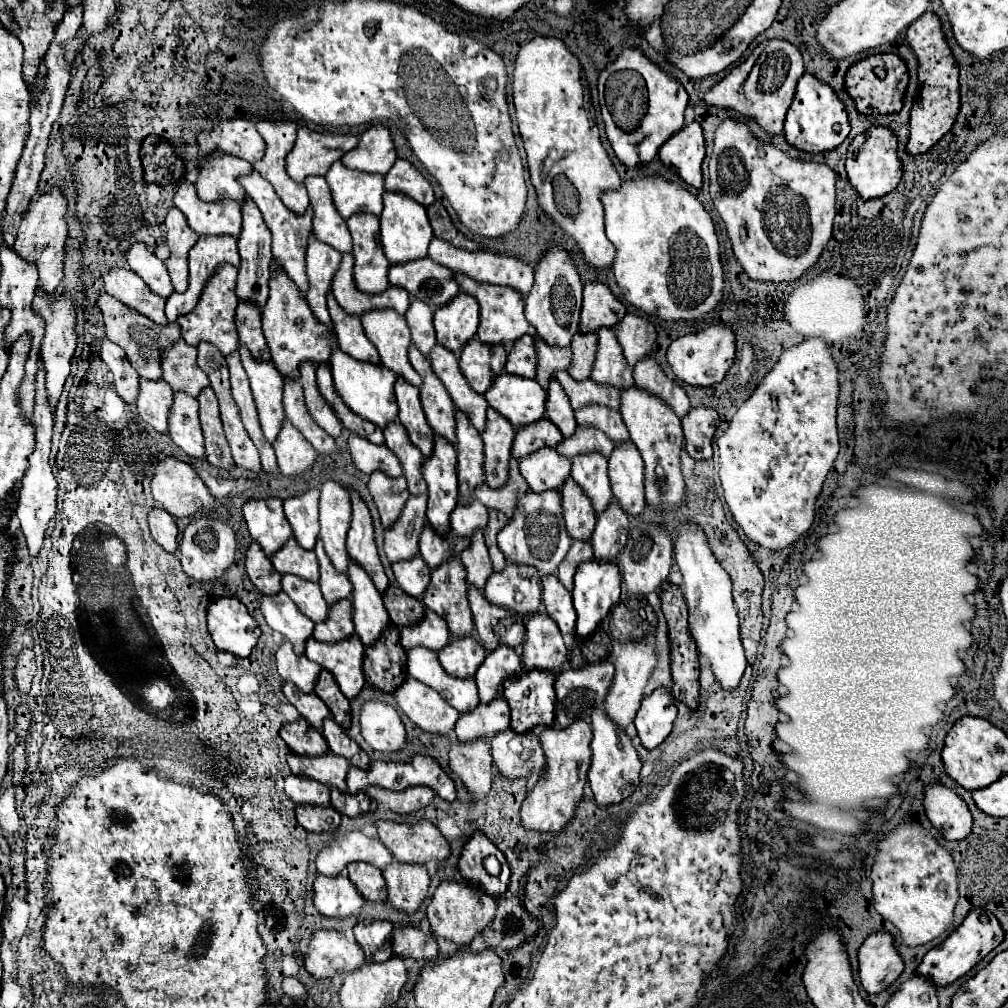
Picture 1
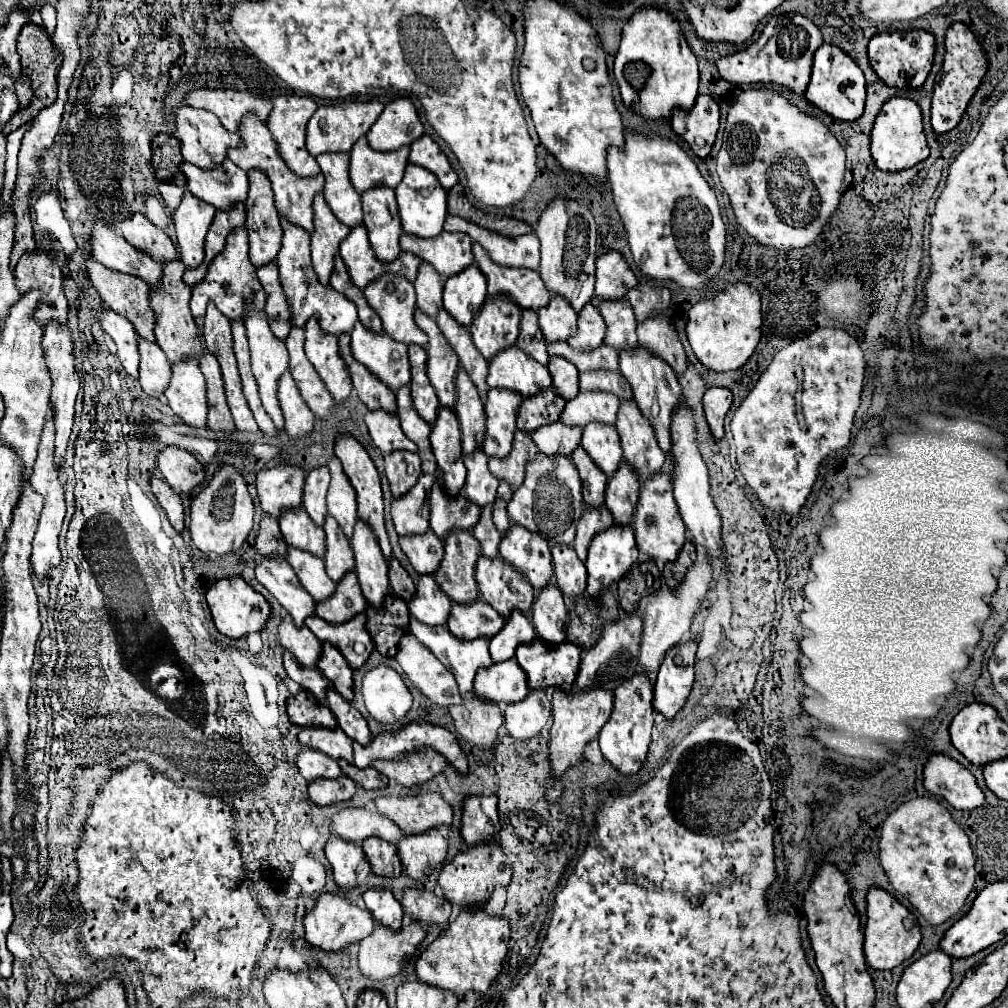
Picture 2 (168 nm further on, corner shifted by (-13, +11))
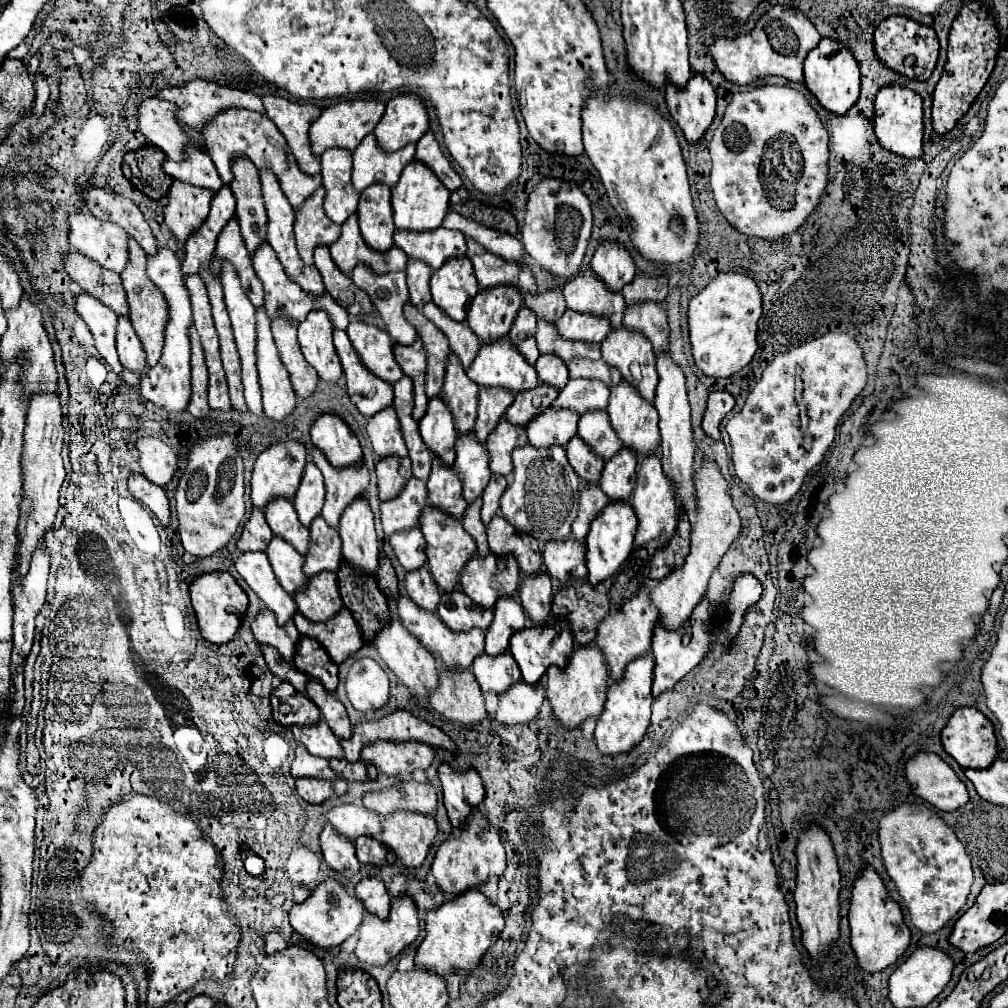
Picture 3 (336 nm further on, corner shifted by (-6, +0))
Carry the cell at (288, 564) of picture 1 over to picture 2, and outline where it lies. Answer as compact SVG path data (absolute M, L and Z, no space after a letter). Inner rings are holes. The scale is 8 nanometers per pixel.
M303 509L285 511L279 517L279 527L289 547L307 551L321 559L325 557L325 533L309 519L309 515Z

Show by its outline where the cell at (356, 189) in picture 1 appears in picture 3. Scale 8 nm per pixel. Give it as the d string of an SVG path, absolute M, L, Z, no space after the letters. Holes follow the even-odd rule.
M368 134L360 146L354 150L354 170L352 184L362 192L370 184L388 184L394 186L402 174L402 168L414 160L416 144L406 144L398 152L386 152L378 146L376 136Z

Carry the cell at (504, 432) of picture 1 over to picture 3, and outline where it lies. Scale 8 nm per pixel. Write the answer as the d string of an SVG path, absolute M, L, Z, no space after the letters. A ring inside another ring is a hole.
M480 390L478 396L478 418L474 432L480 442L486 440L486 436L496 428L498 420L506 414L506 408L512 404L514 394L508 394L508 390Z

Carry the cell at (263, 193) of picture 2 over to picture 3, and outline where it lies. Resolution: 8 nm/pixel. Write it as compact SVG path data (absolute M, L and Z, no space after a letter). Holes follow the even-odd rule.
M234 158L232 166L234 182L230 182L230 188L236 198L236 216L240 220L240 230L246 242L246 248L250 254L266 240L266 210L262 200L262 188L260 188L260 174L254 162L248 158Z

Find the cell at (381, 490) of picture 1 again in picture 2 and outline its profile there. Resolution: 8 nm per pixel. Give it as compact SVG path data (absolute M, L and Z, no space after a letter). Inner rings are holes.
M393 451L385 455L385 475L395 499L409 493L421 477L421 459L417 453Z

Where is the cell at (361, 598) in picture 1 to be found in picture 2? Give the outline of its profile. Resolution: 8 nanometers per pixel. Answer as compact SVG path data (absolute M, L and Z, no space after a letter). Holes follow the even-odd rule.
M359 519L355 525L355 533L351 537L351 547L355 553L355 573L359 577L361 591L367 599L367 603L373 603L373 607L381 605L381 599L389 593L389 581L387 581L387 561L383 559L383 553L377 545L377 539L369 527Z

